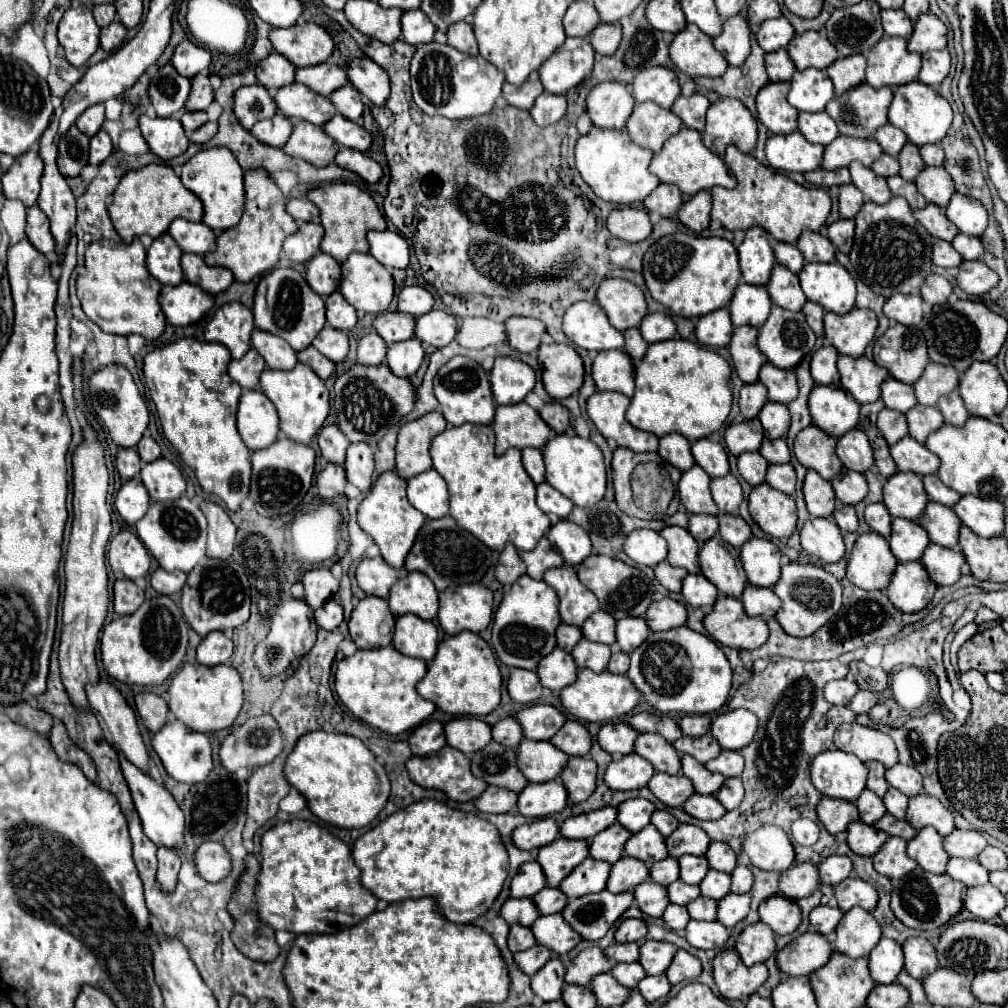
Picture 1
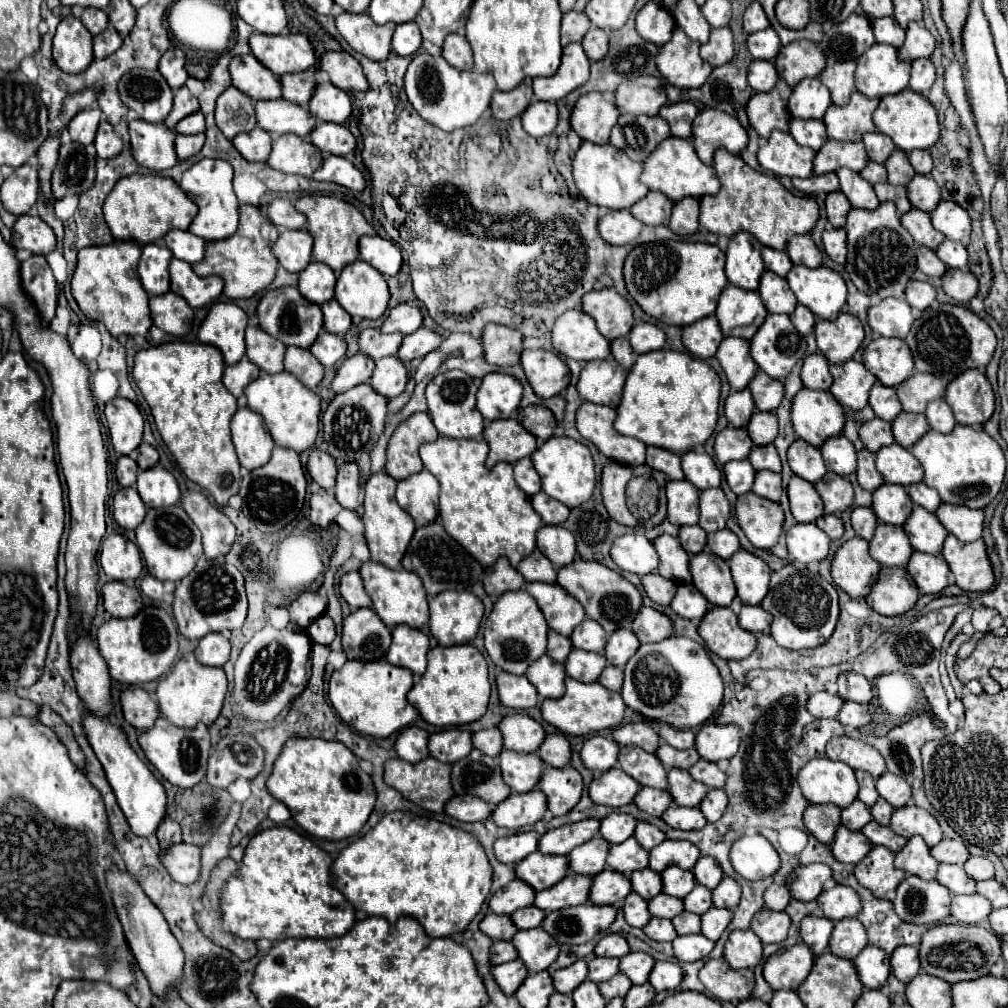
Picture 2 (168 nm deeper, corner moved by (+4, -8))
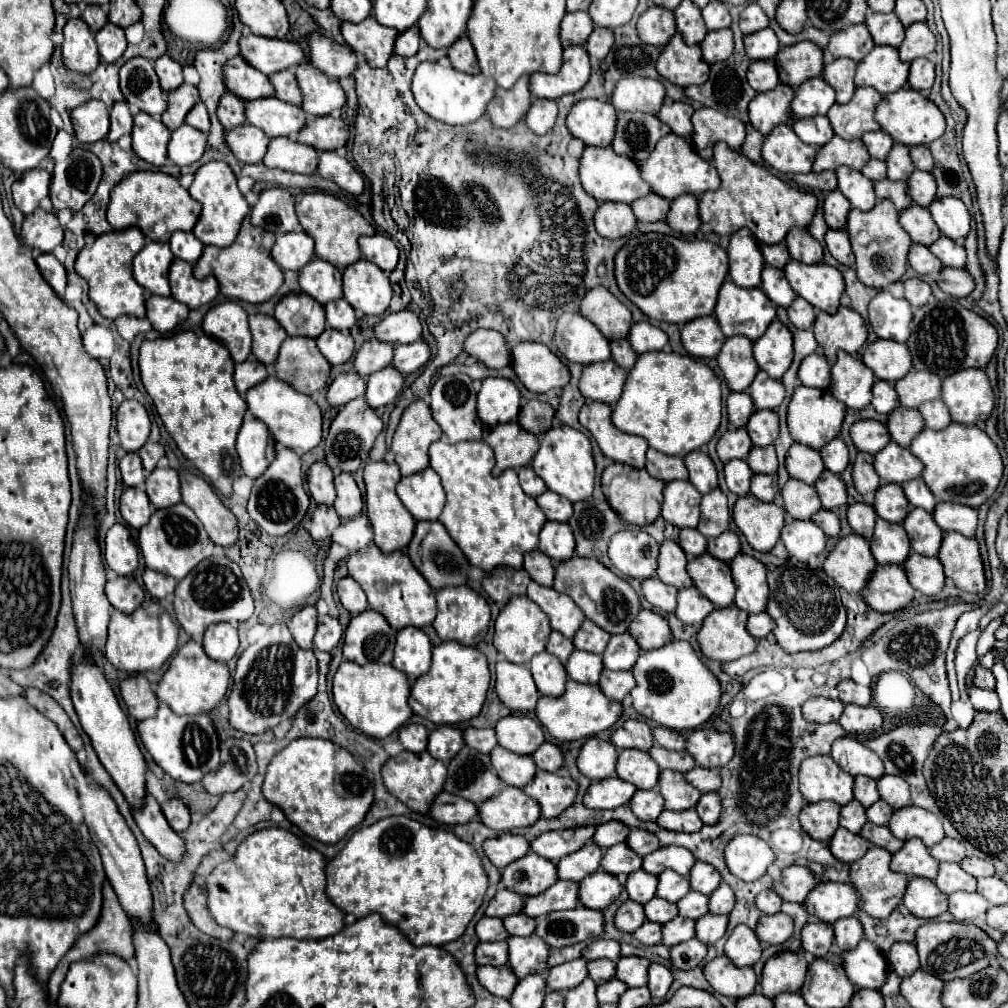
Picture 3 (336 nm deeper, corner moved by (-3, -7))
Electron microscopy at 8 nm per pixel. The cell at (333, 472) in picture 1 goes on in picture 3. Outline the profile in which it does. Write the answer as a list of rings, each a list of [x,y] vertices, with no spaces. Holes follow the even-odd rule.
[[[317,506],[313,512],[309,534],[313,540],[325,540],[331,536],[331,532],[341,524],[339,514],[333,510],[333,506]]]

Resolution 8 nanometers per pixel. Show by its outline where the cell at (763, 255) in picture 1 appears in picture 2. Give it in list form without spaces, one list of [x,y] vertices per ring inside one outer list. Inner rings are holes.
[[[738,231],[730,237],[726,249],[726,277],[732,285],[756,291],[760,277],[764,273],[764,263],[760,257],[762,245],[754,235]]]

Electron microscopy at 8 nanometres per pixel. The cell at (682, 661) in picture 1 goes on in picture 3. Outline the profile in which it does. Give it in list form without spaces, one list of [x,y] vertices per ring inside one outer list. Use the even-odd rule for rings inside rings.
[[[669,642],[657,650],[641,652],[633,666],[633,708],[659,726],[685,732],[705,724],[719,706],[721,686],[689,642]]]

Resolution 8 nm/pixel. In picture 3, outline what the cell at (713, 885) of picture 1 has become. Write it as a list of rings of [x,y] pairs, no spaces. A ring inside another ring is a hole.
[[[691,890],[685,898],[681,898],[677,902],[677,908],[679,908],[681,916],[699,920],[701,916],[705,916],[705,912],[709,912],[709,896],[697,894],[695,890]]]

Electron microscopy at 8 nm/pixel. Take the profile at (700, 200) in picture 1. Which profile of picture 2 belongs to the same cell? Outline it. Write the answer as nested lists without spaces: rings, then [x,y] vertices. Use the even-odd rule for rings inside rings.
[[[684,197],[672,207],[672,215],[668,221],[668,227],[680,235],[692,235],[698,229],[698,215],[700,215],[700,203],[694,197]]]

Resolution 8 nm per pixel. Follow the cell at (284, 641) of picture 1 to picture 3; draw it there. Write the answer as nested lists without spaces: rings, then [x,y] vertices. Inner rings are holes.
[[[273,624],[271,630],[251,644],[237,660],[237,672],[233,676],[233,690],[229,694],[229,722],[235,730],[247,734],[261,734],[283,720],[289,720],[297,710],[317,694],[317,658],[313,650],[301,650],[293,636],[289,634],[287,624]]]

